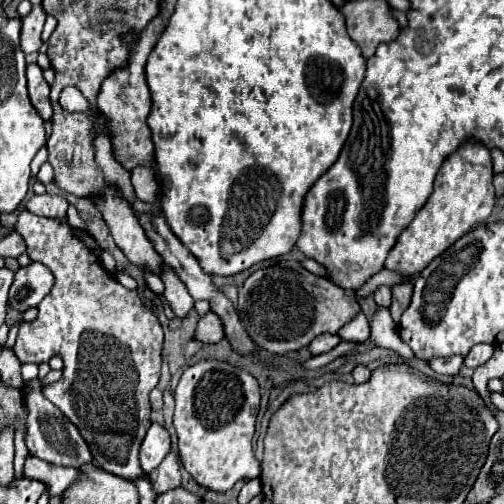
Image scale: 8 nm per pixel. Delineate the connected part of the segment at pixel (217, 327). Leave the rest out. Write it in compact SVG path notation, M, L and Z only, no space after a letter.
M208 311L200 323L198 323L198 329L196 329L196 339L202 341L202 343L218 343L224 339L224 325L222 325L222 319L214 313L214 311Z

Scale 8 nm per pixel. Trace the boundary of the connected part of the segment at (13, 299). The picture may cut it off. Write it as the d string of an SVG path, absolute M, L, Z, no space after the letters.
M30 263L16 271L16 279L10 289L8 303L24 313L30 307L40 305L40 301L54 287L54 275L42 263Z

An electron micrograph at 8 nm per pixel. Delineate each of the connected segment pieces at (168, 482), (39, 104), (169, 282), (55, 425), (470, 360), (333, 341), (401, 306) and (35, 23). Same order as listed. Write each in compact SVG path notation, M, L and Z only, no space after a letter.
M174 451L170 453L170 457L166 457L162 461L162 467L158 467L158 471L150 473L148 477L154 483L154 491L156 493L164 493L168 489L178 487L180 485L180 467L178 467Z
M30 63L26 69L26 77L28 77L28 95L32 105L38 109L38 113L42 115L44 121L48 121L52 117L52 105L48 99L50 93L50 85L46 83L42 69L36 63Z
M162 263L162 269L166 269L166 273L162 273L162 277L160 277L166 285L166 291L162 297L168 301L168 305L176 317L186 317L186 313L194 307L194 299L190 297L188 289L182 283L182 279L178 277L178 273L174 273L174 269L170 269L170 265Z
M32 379L26 383L26 405L30 411L28 413L28 427L26 427L26 445L28 445L30 455L44 459L48 463L54 463L54 465L76 467L76 469L92 463L94 457L90 453L90 447L82 439L76 425L72 421L68 421L62 415L62 411L58 411L58 407L42 395L40 379Z
M478 343L478 345L474 345L474 347L470 349L470 353L466 355L464 365L466 365L466 367L470 367L470 369L476 369L478 365L486 363L486 361L492 357L492 353L494 353L494 345Z
M322 333L322 337L316 337L316 339L308 345L308 351L310 351L312 355L320 355L320 353L326 353L326 351L334 349L338 343L340 343L340 337L338 337L338 335Z
M400 283L392 287L392 303L390 303L390 313L394 317L394 321L398 323L402 313L406 311L406 307L410 305L410 297L412 297L412 283Z
M32 7L30 15L26 15L22 19L22 51L24 53L34 53L40 49L42 45L42 27L44 27L44 19L46 13L42 7Z

